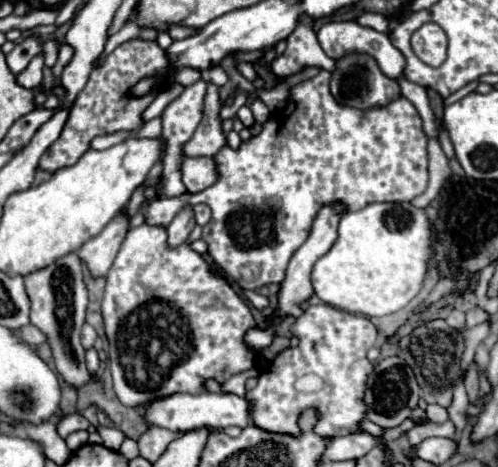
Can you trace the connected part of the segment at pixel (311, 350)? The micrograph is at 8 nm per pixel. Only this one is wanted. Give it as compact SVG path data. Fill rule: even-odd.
M313 305L309 309L311 309L311 313L315 313L315 317L311 317L309 335L303 335L301 341L299 341L299 345L281 351L273 359L269 371L265 371L265 373L259 375L257 387L253 391L247 391L245 397L253 405L253 423L257 427L265 429L265 431L273 431L273 433L299 433L297 419L301 417L303 411L315 409L317 411L315 433L333 439L333 437L357 431L357 421L363 419L363 409L365 409L365 405L363 405L365 381L367 381L369 373L373 371L373 365L367 361L367 351L373 345L377 345L379 329L367 317L351 315L351 313L333 309L329 305Z

